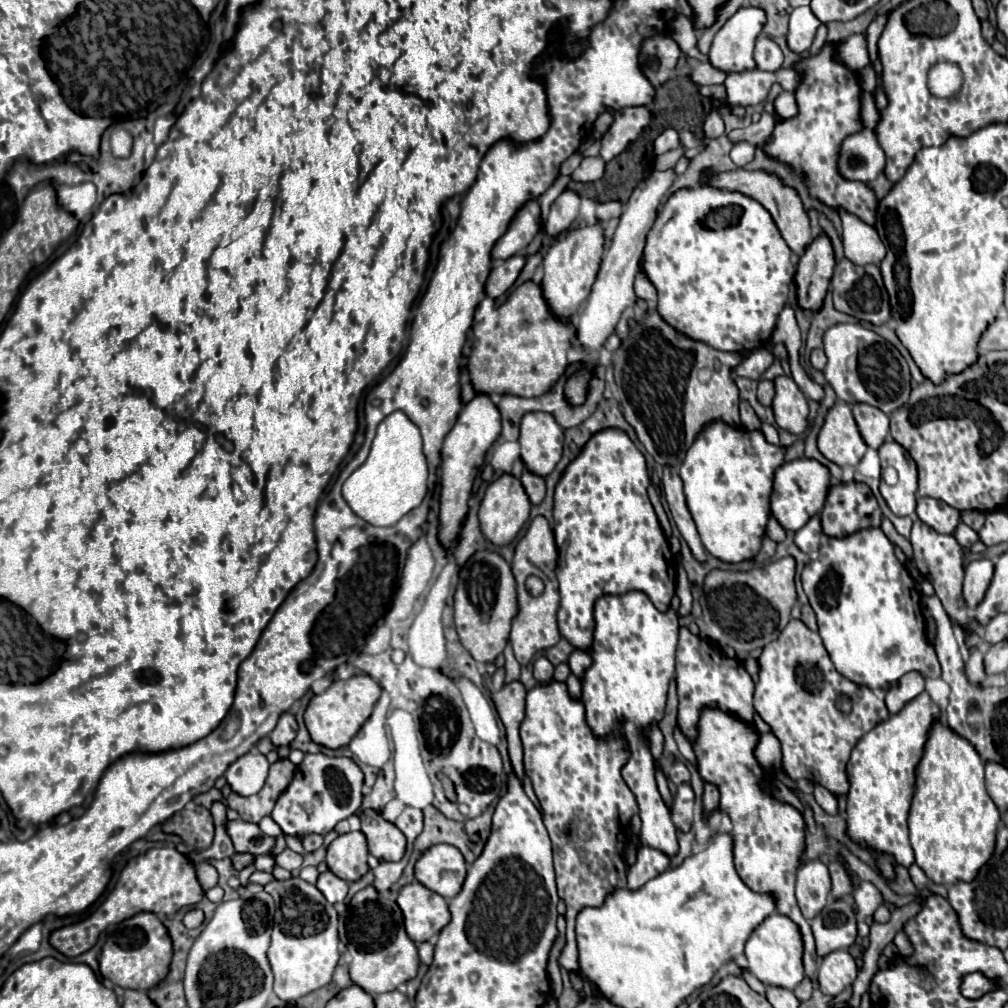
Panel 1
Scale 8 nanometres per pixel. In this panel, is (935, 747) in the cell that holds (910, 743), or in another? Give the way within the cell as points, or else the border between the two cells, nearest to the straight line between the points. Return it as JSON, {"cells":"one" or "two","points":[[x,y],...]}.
{"cells":"two","points":[[912,799],[916,787],[916,768],[918,768],[922,756],[924,756],[924,746],[928,741],[930,730],[936,722],[943,720]]}

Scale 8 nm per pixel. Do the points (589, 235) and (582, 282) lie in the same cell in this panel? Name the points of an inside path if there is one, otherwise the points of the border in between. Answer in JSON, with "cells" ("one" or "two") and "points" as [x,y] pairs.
{"cells":"one","points":[[576,272]]}

